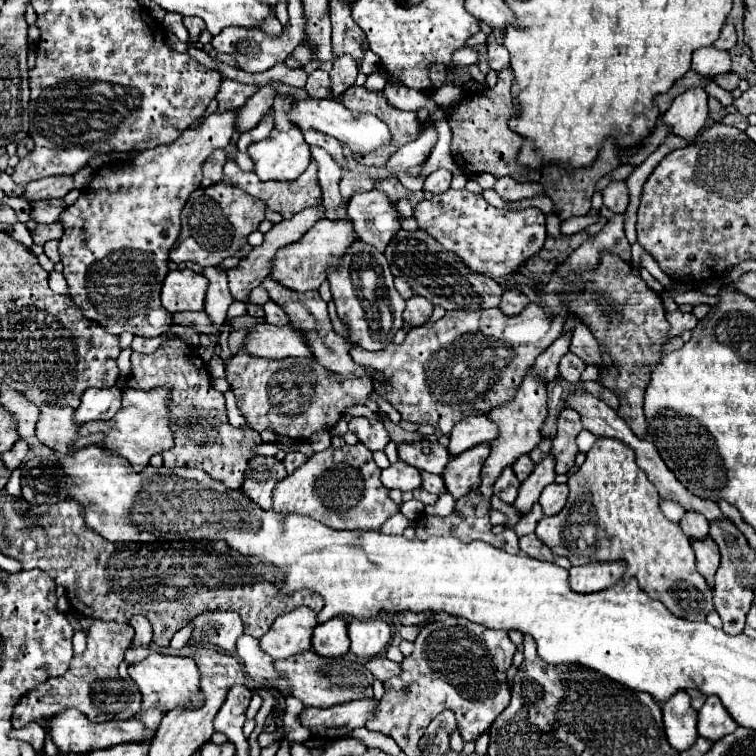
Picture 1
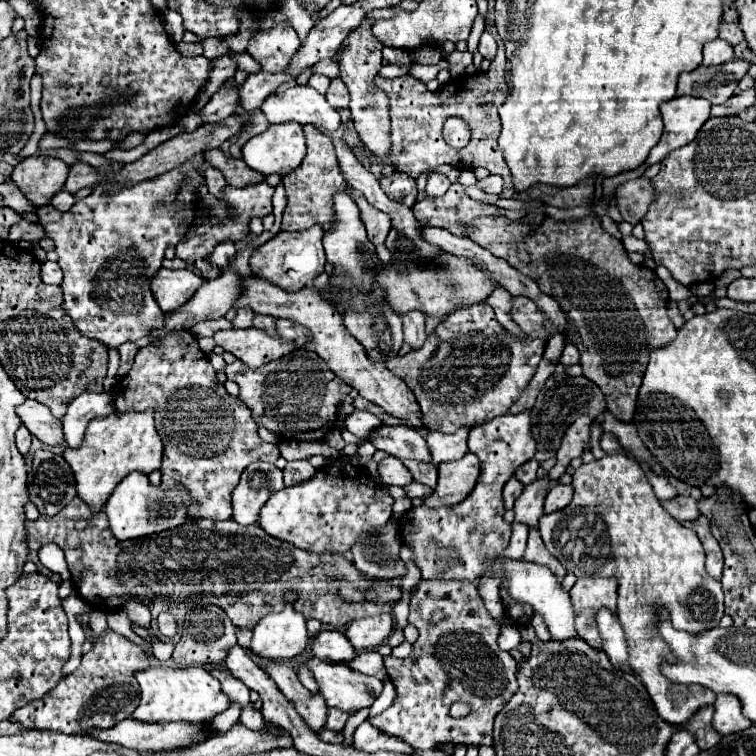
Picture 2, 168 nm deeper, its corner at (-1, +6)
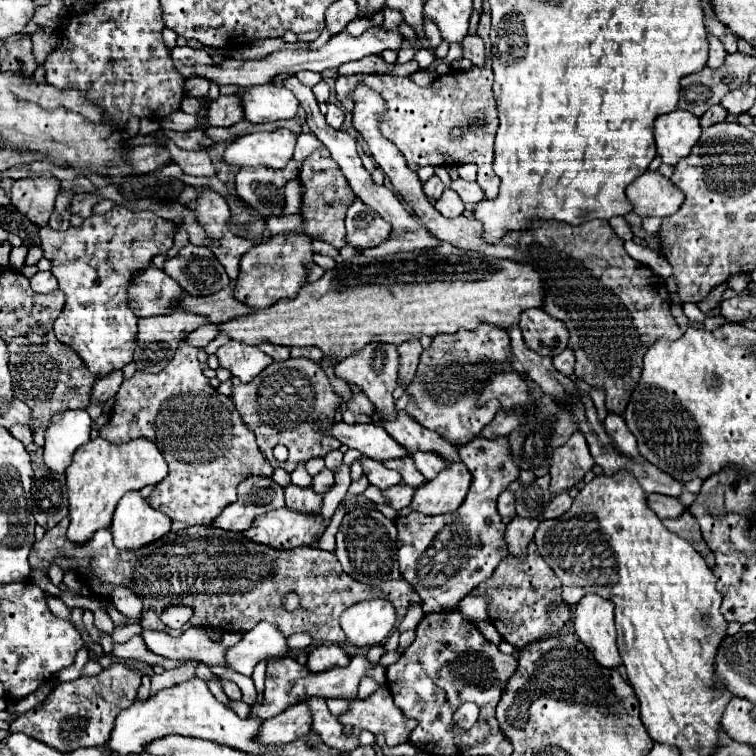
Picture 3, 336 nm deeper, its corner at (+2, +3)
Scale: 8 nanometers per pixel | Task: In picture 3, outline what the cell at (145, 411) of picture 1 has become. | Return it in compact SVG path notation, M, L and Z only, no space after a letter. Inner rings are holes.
M103 438L89 440L73 454L73 462L65 470L69 498L69 530L67 538L73 544L85 544L91 536L111 526L117 502L131 490L141 490L149 484L159 484L167 476L167 462L159 448L149 440L131 440L129 444L109 444Z

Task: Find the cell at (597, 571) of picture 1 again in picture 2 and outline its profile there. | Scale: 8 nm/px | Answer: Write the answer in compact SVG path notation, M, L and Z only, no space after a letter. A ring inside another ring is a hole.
M598 575L580 577L570 589L572 603L576 605L578 611L576 629L580 637L594 649L600 649L600 635L596 633L592 617L596 613L596 607L610 607L612 611L616 611L616 591L618 591L616 577L598 577Z

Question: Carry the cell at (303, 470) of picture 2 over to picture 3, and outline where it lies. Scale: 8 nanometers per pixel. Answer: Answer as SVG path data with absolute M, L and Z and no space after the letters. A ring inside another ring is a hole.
M285 486L285 502L287 508L301 514L317 516L321 510L321 494L313 492L313 488L299 488L299 486Z

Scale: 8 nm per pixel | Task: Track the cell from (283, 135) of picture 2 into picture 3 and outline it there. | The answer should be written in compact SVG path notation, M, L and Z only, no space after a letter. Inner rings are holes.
M275 128L271 132L251 132L235 138L223 154L229 166L269 166L285 168L293 158L297 136L287 128Z

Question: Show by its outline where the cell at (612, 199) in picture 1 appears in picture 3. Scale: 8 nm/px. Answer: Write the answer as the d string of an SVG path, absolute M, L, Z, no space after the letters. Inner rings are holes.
M645 172L635 178L627 188L627 198L633 202L635 214L641 218L671 216L685 200L683 192L659 172Z

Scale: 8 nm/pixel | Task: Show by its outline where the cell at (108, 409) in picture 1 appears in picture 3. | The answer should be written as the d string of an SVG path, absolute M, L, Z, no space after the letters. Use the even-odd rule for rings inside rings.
M65 410L53 416L43 446L43 464L51 472L65 472L73 452L89 440L91 418L87 410Z

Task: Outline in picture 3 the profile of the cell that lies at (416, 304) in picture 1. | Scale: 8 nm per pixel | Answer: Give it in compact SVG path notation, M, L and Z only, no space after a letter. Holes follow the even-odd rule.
M409 340L405 344L401 344L399 348L399 374L397 374L397 382L401 386L409 386L413 376L415 376L415 370L417 370L417 364L419 364L419 356L423 352L419 340Z

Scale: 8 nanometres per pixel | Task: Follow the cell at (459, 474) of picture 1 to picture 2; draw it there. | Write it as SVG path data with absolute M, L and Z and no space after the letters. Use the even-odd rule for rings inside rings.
M466 453L458 461L446 461L438 465L438 485L430 497L424 497L428 507L456 505L464 501L480 477L480 459L474 453Z

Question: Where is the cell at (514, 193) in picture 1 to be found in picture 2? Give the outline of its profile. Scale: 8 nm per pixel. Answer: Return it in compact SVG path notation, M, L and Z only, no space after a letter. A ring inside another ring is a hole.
M488 175L486 179L478 181L478 187L486 193L496 193L500 195L502 193L502 185L504 185L504 179L500 175Z

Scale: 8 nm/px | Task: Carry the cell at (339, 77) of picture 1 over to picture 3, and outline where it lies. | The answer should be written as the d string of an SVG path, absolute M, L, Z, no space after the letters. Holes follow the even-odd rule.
M327 104L327 124L331 126L331 128L335 128L335 130L339 130L341 128L341 124L343 124L343 110L341 110L341 106L339 104Z

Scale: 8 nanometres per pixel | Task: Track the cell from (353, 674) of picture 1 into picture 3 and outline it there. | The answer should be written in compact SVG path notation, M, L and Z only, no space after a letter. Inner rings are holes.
M379 688L373 696L365 700L351 700L351 710L341 714L341 724L357 726L361 730L369 730L373 734L383 732L387 738L387 746L397 746L409 742L417 720L407 718L393 702L393 696L387 688Z

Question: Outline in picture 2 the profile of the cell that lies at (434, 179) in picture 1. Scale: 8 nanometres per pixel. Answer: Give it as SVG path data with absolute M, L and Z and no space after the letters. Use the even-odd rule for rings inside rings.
M434 171L430 177L428 177L428 183L426 183L426 193L428 195L444 195L446 189L450 187L450 181L446 175Z

